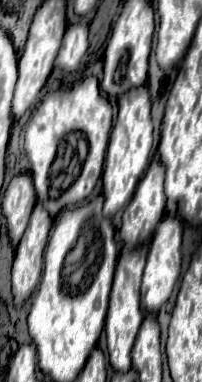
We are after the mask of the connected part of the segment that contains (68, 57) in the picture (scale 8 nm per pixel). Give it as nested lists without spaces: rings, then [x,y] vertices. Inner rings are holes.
[[[69,24],[69,28],[65,30],[65,40],[61,42],[61,48],[57,52],[55,66],[67,72],[77,70],[83,54],[87,52],[87,46],[87,24]]]

